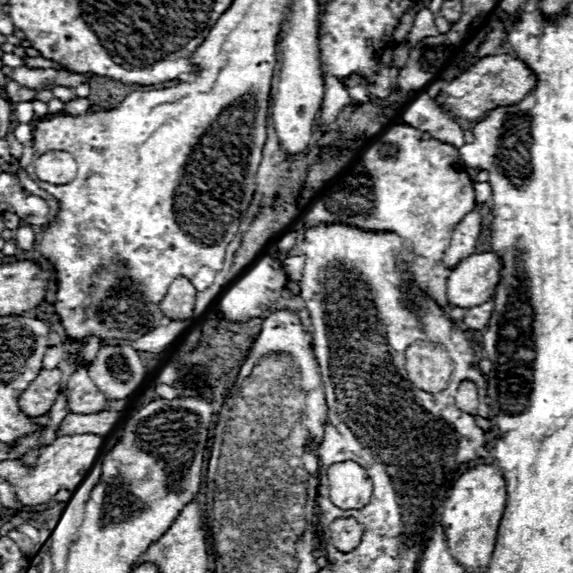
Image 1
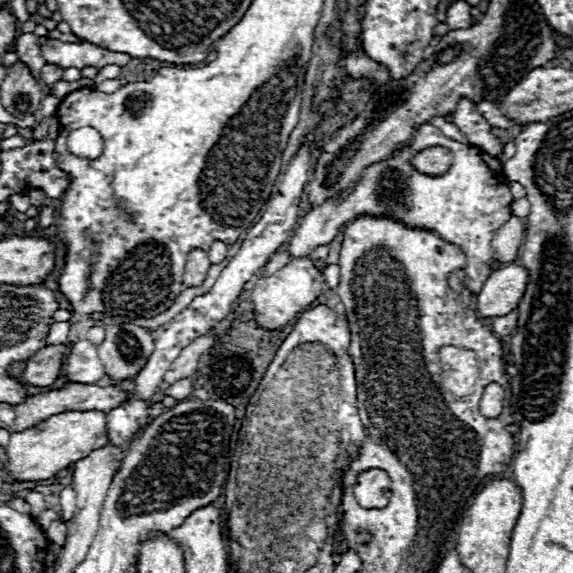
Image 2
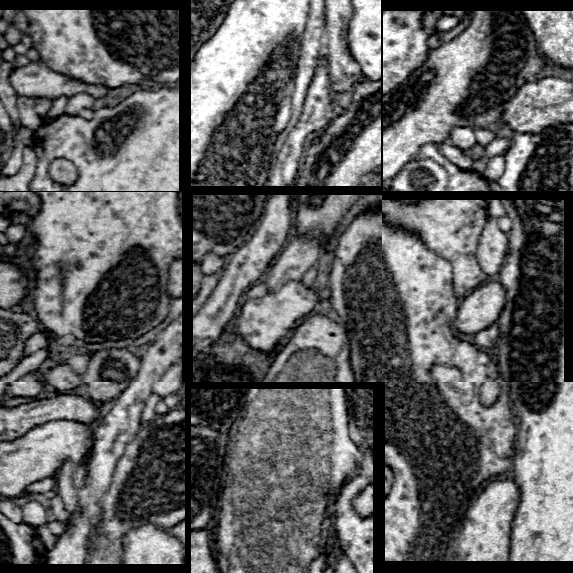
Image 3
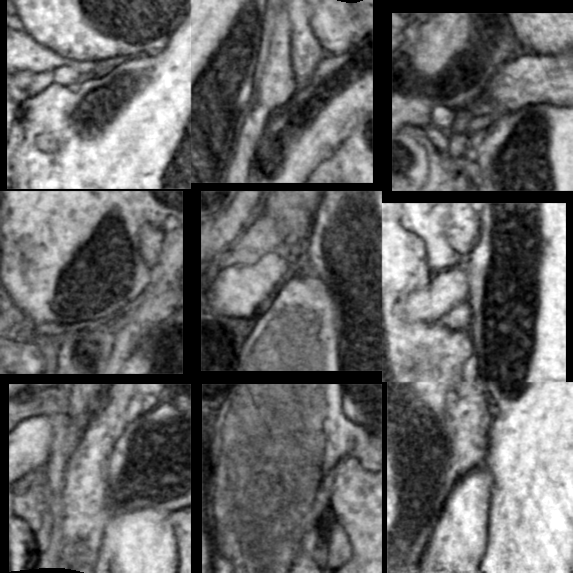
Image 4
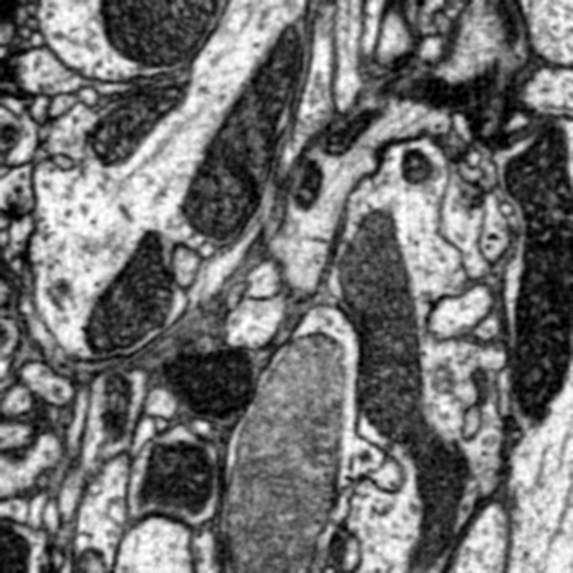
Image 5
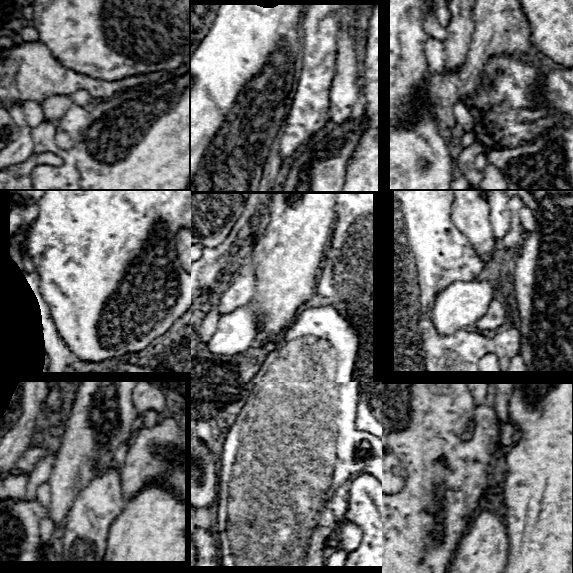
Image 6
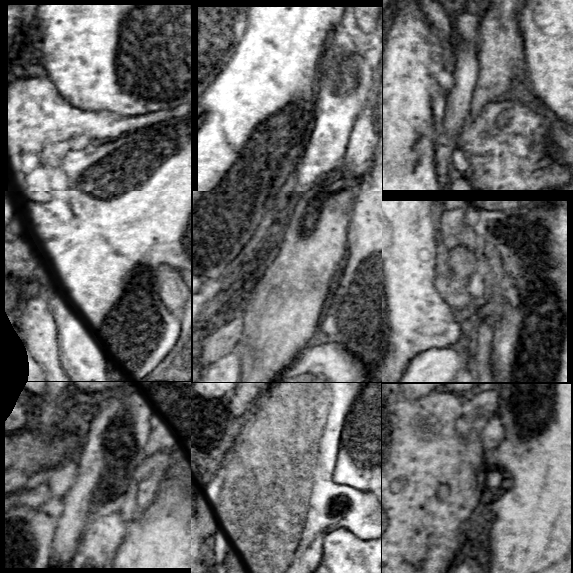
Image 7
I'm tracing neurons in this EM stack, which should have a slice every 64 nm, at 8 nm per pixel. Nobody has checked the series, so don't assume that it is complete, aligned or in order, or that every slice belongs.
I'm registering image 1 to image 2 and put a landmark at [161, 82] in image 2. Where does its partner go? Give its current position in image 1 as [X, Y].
[127, 103]

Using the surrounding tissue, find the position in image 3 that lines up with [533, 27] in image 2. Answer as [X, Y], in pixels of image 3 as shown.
[521, 41]

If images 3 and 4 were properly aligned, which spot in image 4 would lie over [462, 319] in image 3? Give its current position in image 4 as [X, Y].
[436, 299]

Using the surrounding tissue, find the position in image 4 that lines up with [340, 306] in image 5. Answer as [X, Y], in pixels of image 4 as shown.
[322, 274]

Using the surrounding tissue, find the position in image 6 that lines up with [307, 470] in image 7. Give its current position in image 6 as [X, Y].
[327, 418]

